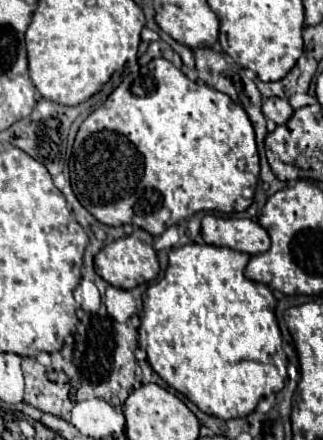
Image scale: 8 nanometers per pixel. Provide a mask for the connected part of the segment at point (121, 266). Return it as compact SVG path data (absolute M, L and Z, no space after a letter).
M134 228L130 236L122 236L120 240L114 240L112 244L104 246L94 256L94 268L96 274L100 274L108 284L124 290L132 290L144 282L154 280L158 276L160 266L158 266L158 256L152 248L152 236L142 228Z

